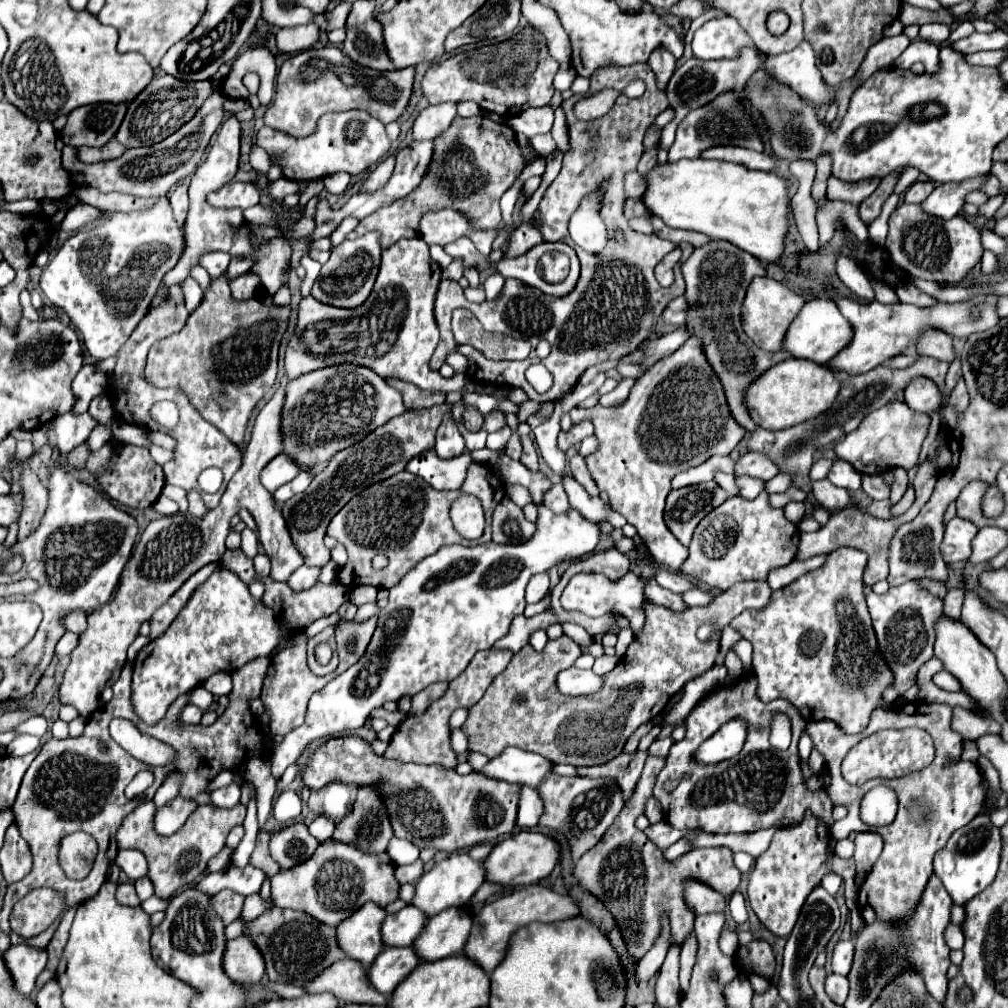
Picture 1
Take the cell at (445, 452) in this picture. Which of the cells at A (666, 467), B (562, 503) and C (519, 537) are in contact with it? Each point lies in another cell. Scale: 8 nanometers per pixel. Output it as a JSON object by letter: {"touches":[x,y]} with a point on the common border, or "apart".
{"A":"apart","B":"apart","C":"apart"}

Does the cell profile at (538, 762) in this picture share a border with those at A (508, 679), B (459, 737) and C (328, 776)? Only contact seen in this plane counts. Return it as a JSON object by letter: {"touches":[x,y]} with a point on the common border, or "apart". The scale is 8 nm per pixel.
{"A":{"touches":[526,750]},"B":"apart","C":{"touches":[500,779]}}

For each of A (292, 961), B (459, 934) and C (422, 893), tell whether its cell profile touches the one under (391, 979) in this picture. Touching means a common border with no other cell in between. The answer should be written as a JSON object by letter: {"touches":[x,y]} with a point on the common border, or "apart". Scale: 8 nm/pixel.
{"A":"apart","B":{"touches":[417,953]},"C":"apart"}

